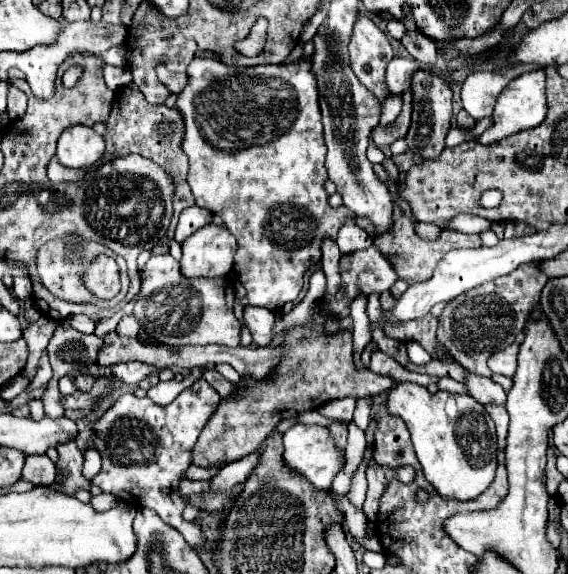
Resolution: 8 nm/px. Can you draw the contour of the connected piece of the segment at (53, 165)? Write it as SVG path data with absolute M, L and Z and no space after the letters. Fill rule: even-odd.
M54 157L50 159L48 163L48 177L52 179L52 183L62 183L62 181L76 181L76 179L82 179L86 173L86 169L80 169L80 171L72 171L72 169L66 169L60 165L60 161Z

